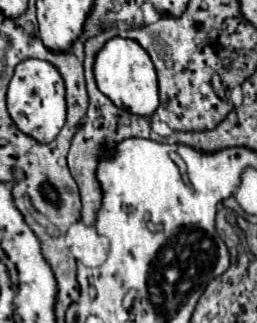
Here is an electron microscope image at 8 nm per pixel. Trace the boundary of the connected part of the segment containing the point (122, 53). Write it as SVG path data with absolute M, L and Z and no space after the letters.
M112 38L110 42L106 42L106 46L96 56L94 74L100 92L106 94L118 108L136 116L152 116L156 112L158 108L156 70L146 50L138 42L126 38Z

